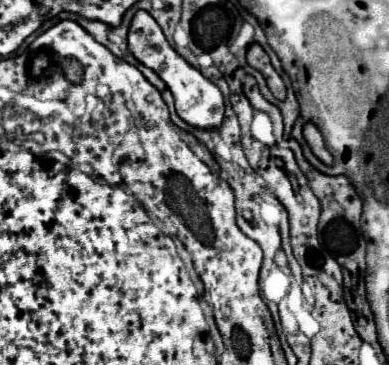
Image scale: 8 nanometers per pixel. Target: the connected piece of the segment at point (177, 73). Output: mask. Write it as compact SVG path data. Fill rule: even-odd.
M136 11L128 29L128 51L148 69L152 69L172 91L176 113L192 127L212 127L216 129L224 119L224 99L220 89L208 81L198 69L194 69L184 57L180 57L172 45L166 41L162 29L152 19L148 11Z

